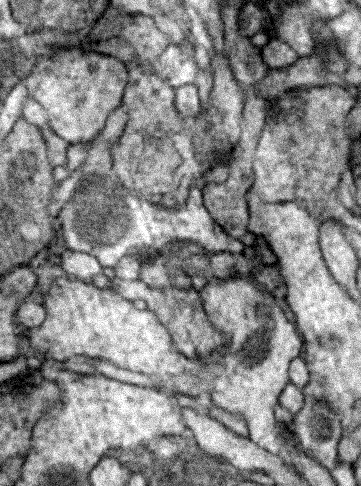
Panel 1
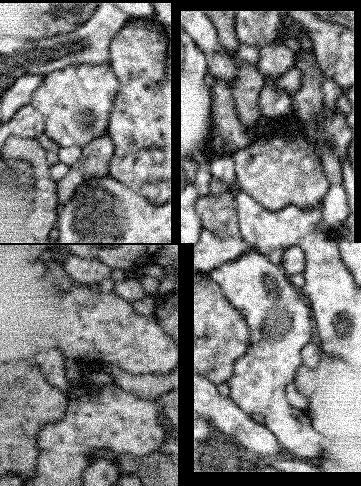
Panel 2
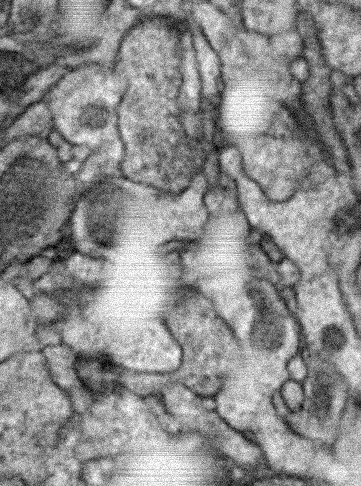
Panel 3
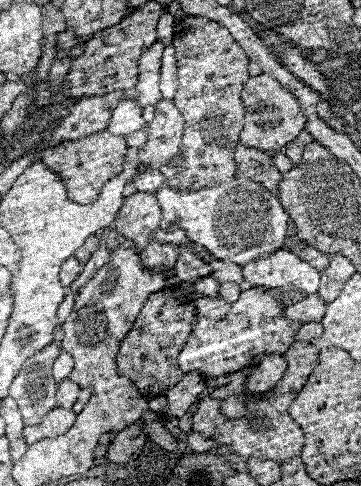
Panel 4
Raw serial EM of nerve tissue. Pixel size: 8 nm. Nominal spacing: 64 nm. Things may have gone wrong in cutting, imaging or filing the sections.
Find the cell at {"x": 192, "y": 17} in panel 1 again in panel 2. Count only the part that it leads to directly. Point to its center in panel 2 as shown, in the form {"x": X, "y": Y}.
{"x": 195, "y": 68}

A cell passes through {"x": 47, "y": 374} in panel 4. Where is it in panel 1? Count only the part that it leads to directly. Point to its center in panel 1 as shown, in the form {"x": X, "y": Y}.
{"x": 317, "y": 428}

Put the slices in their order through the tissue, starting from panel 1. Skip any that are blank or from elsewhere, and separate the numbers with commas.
1, 2, 3, 4

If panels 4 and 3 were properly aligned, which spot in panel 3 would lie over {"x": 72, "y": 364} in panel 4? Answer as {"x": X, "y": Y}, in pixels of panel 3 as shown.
{"x": 288, "y": 364}

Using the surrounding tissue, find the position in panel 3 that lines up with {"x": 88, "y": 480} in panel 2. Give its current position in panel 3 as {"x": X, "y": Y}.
{"x": 91, "y": 478}

